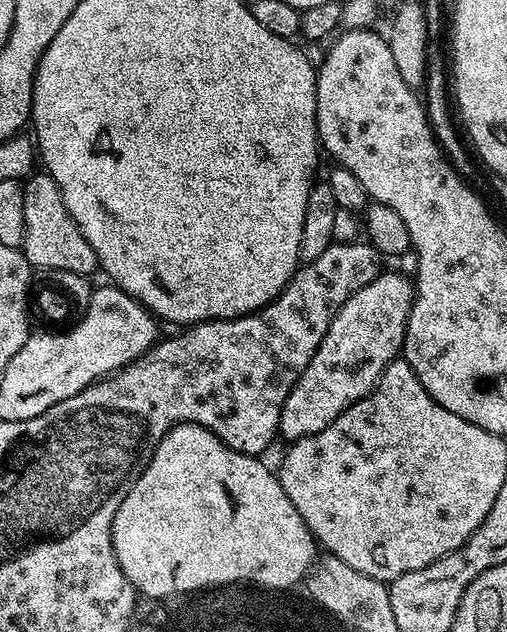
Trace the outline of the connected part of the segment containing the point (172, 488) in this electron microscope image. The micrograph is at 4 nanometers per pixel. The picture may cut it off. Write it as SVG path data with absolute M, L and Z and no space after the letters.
M175 424L164 435L146 470L132 481L112 523L112 545L118 566L122 566L122 574L126 574L137 592L144 588L141 597L148 592L181 594L193 591L196 584L214 587L228 579L243 577L262 578L260 584L288 584L290 578L304 573L318 541L294 502L286 498L279 475L264 462L232 452L210 429L197 424Z

